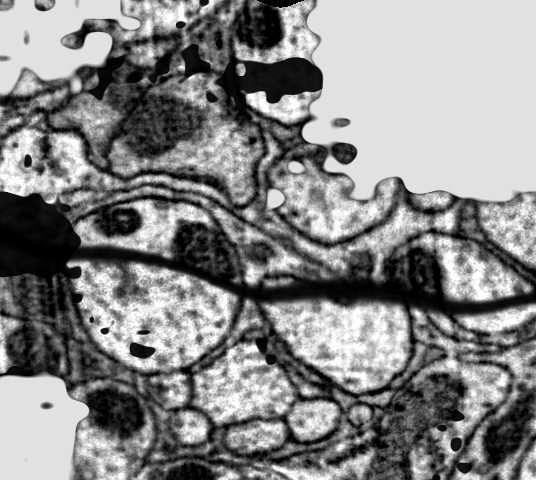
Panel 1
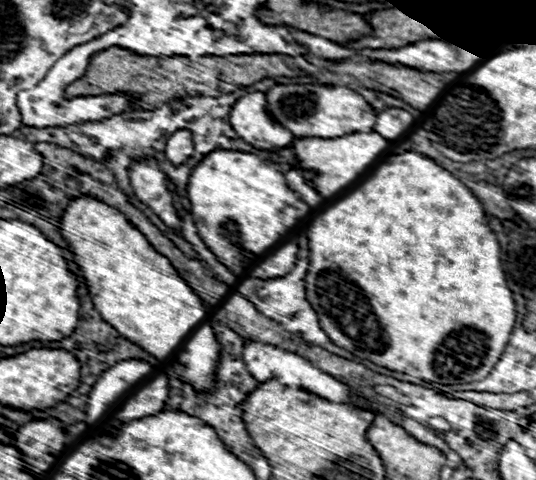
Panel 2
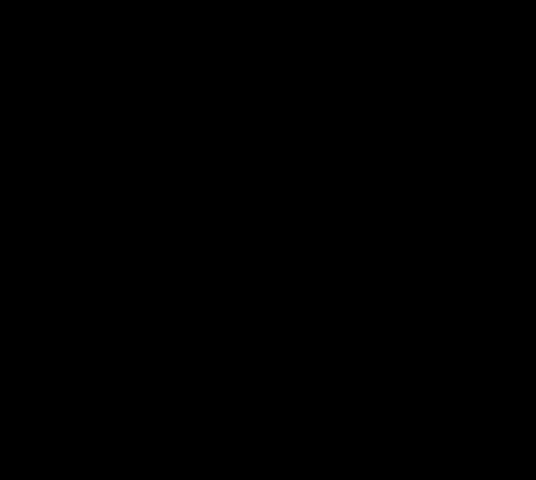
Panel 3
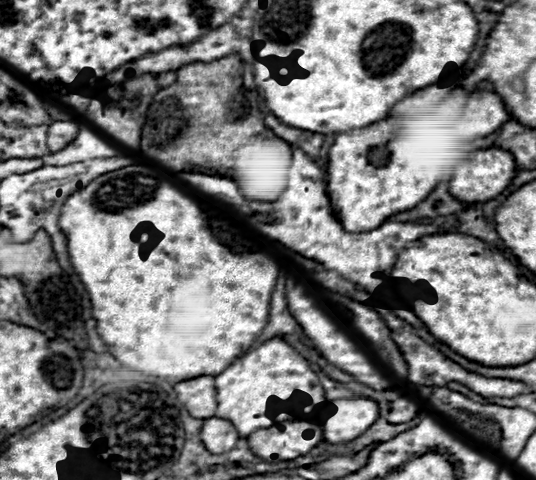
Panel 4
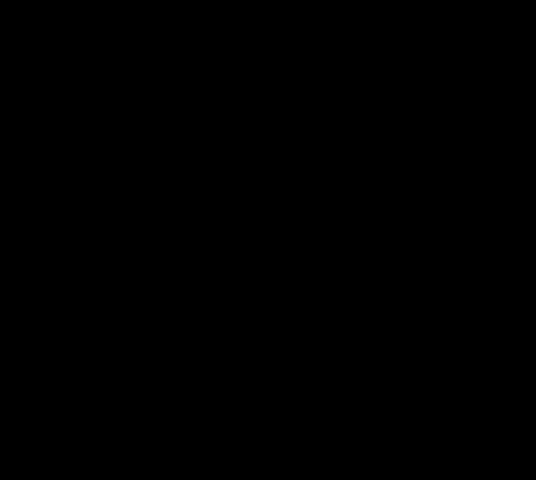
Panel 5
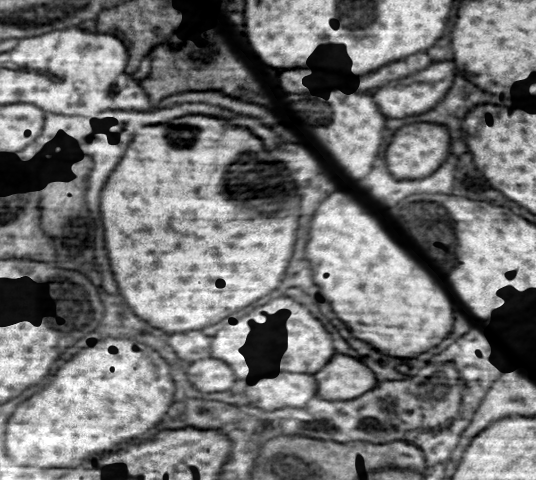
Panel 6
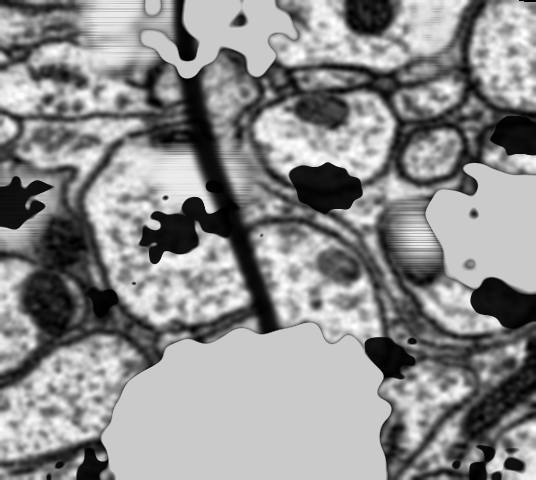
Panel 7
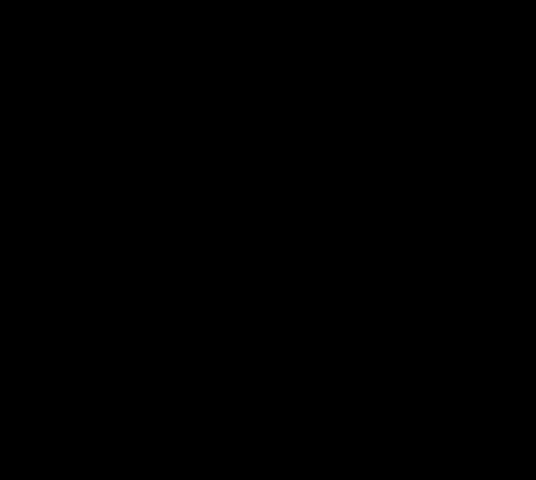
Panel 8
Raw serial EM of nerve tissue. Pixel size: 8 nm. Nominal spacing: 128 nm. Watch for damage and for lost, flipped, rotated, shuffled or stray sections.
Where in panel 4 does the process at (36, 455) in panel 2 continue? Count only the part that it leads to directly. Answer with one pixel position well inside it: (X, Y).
(484, 114)

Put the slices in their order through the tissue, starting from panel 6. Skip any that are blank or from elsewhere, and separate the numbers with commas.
6, 7, 1, 4, 2

